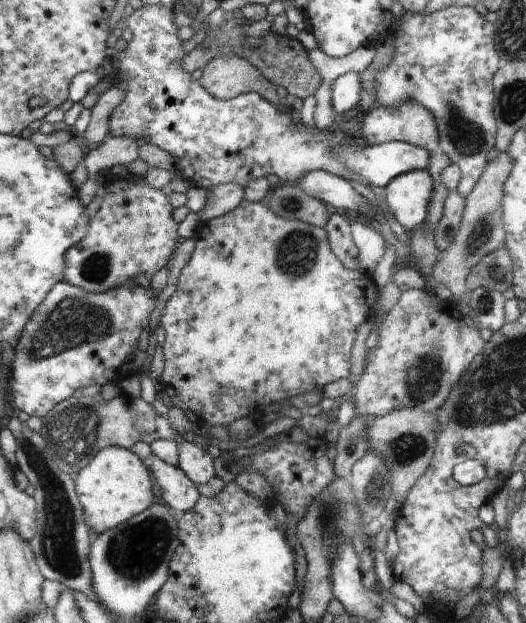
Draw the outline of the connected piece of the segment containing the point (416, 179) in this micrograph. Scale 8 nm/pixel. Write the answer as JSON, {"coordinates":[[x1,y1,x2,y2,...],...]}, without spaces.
{"coordinates":[[426,169,398,176,385,187,386,203,405,233,423,225,434,193,434,179]]}

